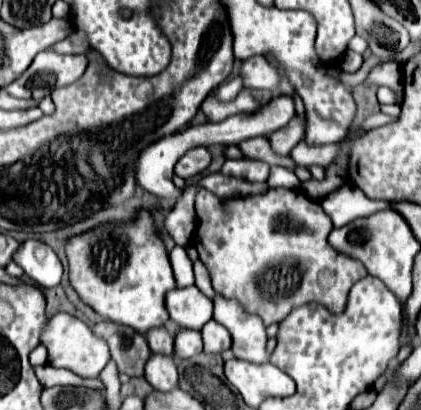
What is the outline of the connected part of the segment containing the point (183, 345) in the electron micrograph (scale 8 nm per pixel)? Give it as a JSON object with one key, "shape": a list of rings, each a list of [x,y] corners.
{"shape":[[[180,330],[174,338],[174,354],[178,358],[190,358],[200,354],[202,348],[202,334],[196,330]]]}

